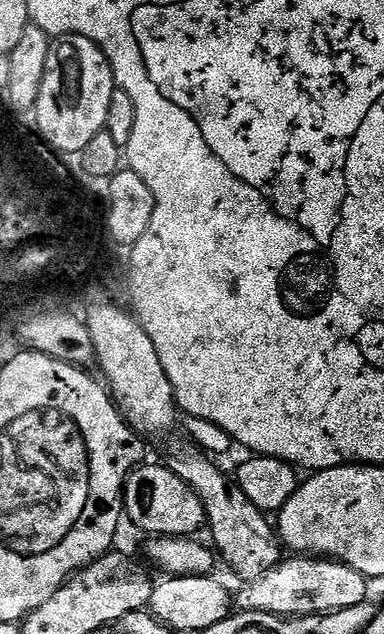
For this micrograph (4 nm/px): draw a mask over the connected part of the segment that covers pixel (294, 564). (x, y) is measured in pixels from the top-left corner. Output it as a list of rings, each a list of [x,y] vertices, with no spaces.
[[[291,555],[291,558],[280,560],[272,569],[267,569],[261,579],[244,584],[240,593],[233,597],[236,610],[252,613],[275,613],[278,617],[312,617],[314,613],[336,613],[345,611],[349,607],[357,607],[357,603],[368,600],[368,578],[363,577],[353,567],[344,565],[343,562],[314,555]]]

